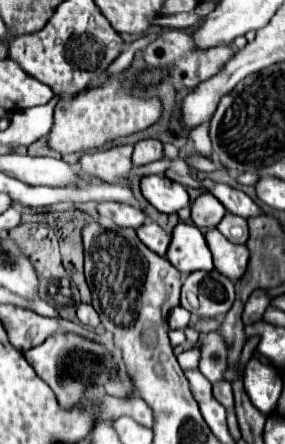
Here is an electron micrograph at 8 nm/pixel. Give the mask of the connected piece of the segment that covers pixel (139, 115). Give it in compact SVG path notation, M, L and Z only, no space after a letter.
M119 75L109 77L103 87L79 93L75 99L61 99L55 107L55 123L49 133L49 147L59 153L81 153L103 147L115 137L125 137L147 129L161 117L159 99L131 97L121 91Z

